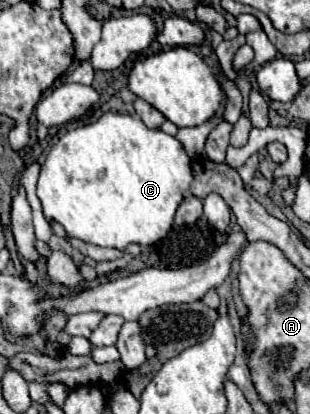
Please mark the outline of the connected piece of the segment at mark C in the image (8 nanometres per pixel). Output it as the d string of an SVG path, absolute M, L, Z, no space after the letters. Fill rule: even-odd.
M105 112L95 124L87 124L87 126L81 126L81 128L75 128L75 130L69 130L53 148L51 152L47 154L47 160L41 168L41 176L39 176L39 184L37 184L37 196L43 204L43 212L45 212L45 218L47 220L57 220L59 224L63 224L63 228L83 240L83 242L89 242L89 244L95 244L95 246L127 246L131 242L157 242L161 240L169 228L171 228L171 222L173 222L173 216L175 216L175 210L179 206L179 202L185 198L187 190L189 190L189 184L193 180L193 172L191 172L191 160L189 156L185 154L183 150L183 144L161 132L161 130L151 130L147 128L141 118L137 116L129 116L129 114L113 114L113 112Z

